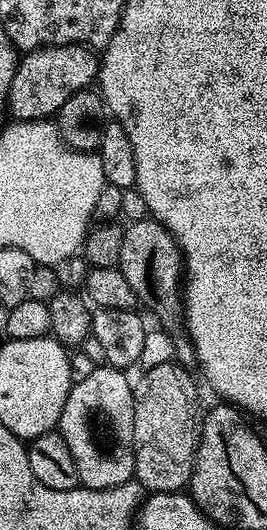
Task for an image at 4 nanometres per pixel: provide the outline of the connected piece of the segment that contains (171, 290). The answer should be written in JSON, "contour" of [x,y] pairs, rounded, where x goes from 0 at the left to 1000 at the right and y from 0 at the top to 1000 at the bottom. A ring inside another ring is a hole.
{"contour":[[[539,406],[528,417],[494,417],[461,426],[457,466],[442,506],[472,519],[472,534],[509,553],[509,566],[543,575],[588,598],[607,621],[659,632],[682,621],[682,517],[689,487],[674,483],[667,458],[607,421]]]}

